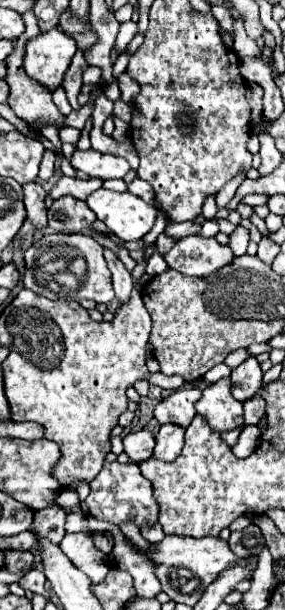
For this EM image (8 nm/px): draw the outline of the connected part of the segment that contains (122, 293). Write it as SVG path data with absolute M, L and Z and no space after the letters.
M105 248L105 260L109 264L109 270L113 274L113 286L115 286L115 296L121 300L121 302L127 302L129 300L129 294L131 294L131 288L133 288L133 278L131 274L125 270L123 262L109 250Z

